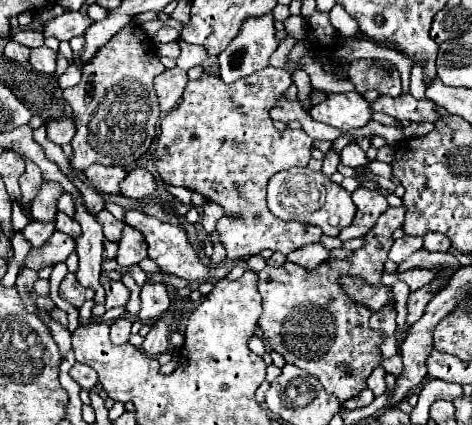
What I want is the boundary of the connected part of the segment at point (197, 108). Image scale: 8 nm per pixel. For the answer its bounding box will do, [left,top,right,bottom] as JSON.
[153,67,321,259]

